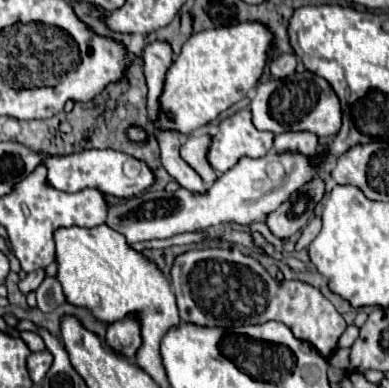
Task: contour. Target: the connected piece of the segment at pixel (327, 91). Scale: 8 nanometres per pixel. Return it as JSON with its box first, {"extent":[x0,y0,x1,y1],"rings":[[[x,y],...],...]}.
{"extent":[250,72,342,138],"rings":[[[312,72],[294,74],[288,80],[260,84],[250,102],[250,110],[252,110],[254,126],[258,130],[268,130],[274,134],[290,132],[290,130],[292,132],[308,130],[314,132],[318,138],[328,138],[340,130],[340,122],[342,122],[342,112],[336,92],[324,78]]]}

